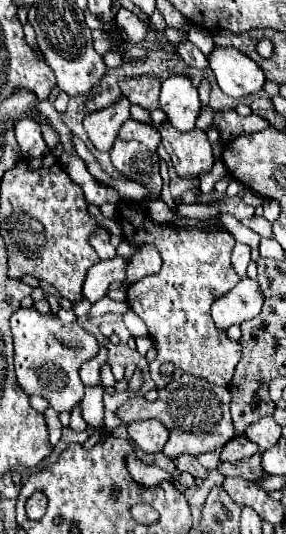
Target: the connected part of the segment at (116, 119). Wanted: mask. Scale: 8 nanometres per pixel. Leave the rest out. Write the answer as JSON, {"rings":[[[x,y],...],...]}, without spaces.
{"rings":[[[121,98],[113,106],[85,116],[83,126],[85,126],[85,132],[87,132],[89,140],[93,142],[93,146],[101,152],[109,152],[113,148],[119,128],[127,120],[129,120],[129,100]]]}

